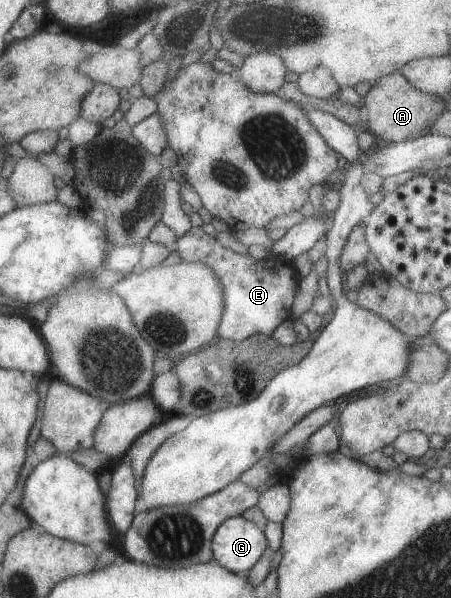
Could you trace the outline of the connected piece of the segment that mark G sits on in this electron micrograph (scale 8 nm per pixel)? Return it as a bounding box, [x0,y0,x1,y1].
[215,516,270,574]

